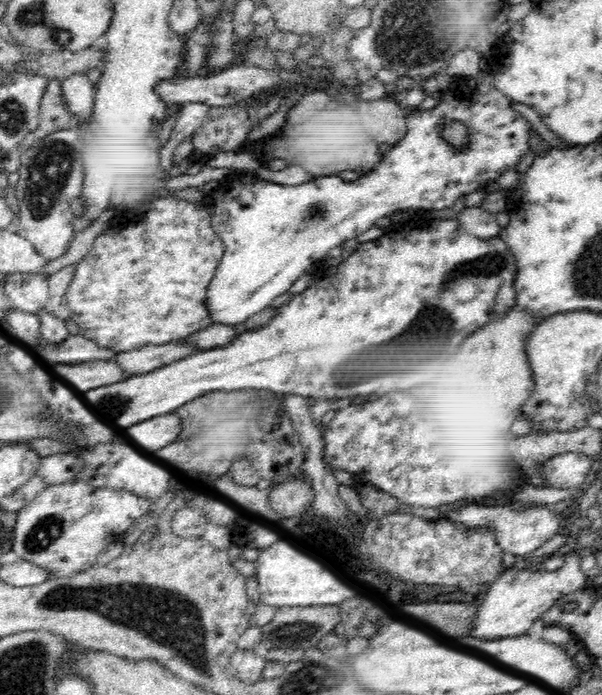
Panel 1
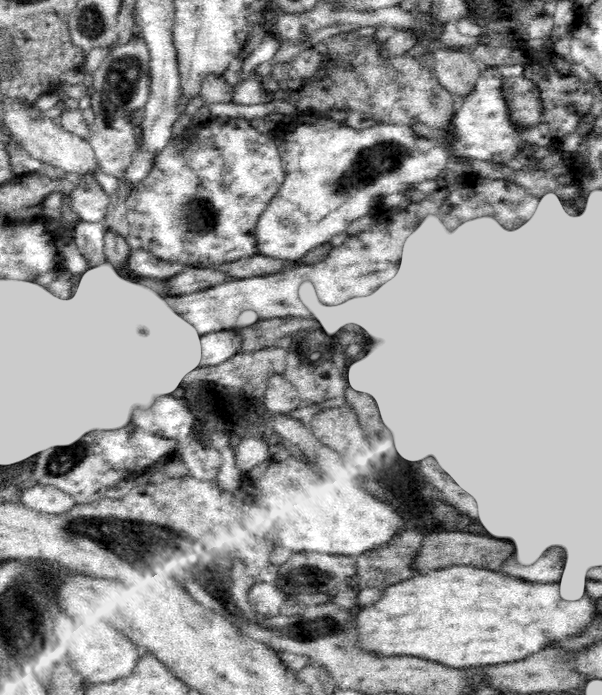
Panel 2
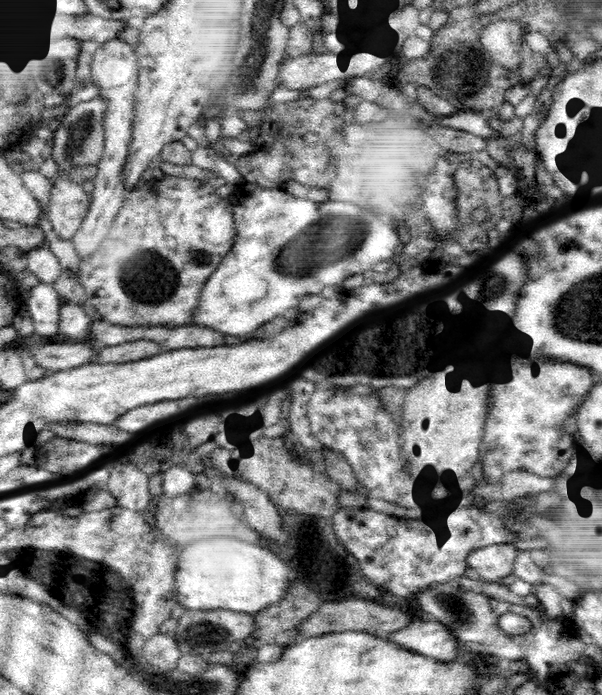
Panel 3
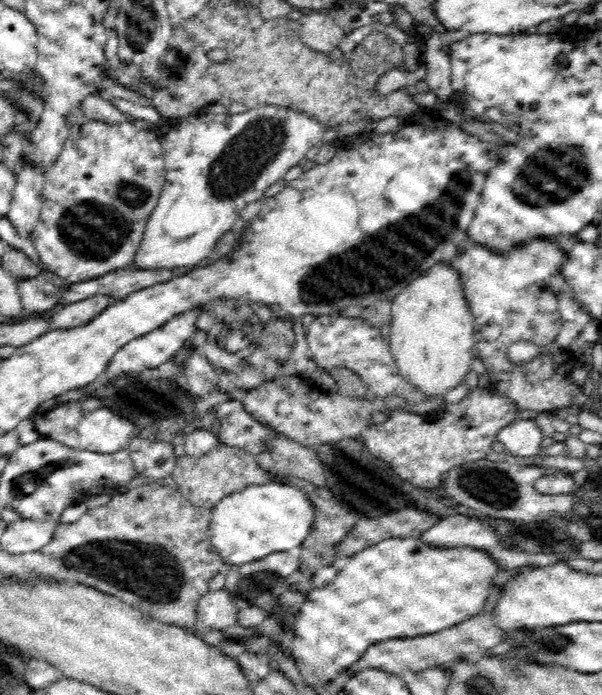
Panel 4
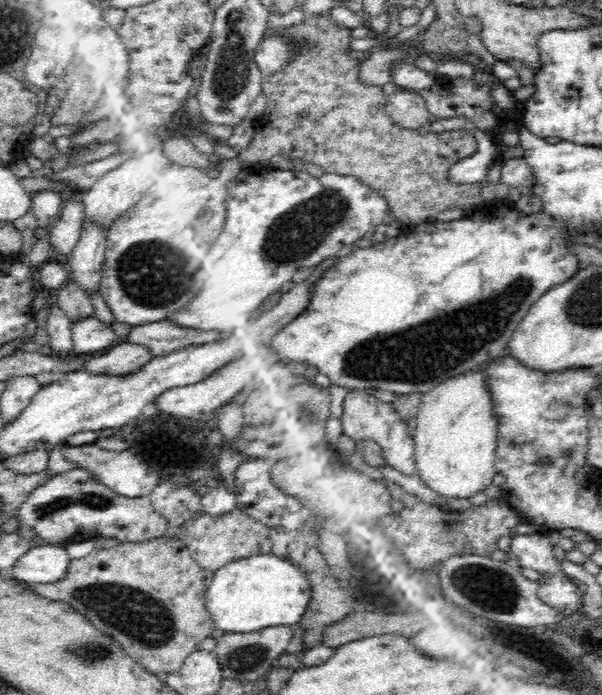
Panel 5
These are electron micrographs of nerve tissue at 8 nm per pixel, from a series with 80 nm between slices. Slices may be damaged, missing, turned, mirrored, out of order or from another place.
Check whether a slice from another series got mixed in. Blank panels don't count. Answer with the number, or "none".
none

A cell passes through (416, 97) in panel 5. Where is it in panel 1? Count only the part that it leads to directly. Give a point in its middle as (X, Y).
(384, 120)

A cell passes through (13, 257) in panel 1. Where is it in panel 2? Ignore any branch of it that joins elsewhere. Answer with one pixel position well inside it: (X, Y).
(47, 143)

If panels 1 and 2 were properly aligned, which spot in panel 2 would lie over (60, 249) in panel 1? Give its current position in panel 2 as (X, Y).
(126, 161)

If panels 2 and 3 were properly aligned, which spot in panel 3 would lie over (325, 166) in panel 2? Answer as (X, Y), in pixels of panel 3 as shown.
(278, 236)

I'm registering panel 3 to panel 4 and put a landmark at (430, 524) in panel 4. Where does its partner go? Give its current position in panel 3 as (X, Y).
(388, 626)

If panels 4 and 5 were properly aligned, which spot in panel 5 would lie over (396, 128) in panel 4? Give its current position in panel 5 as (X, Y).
(463, 220)

